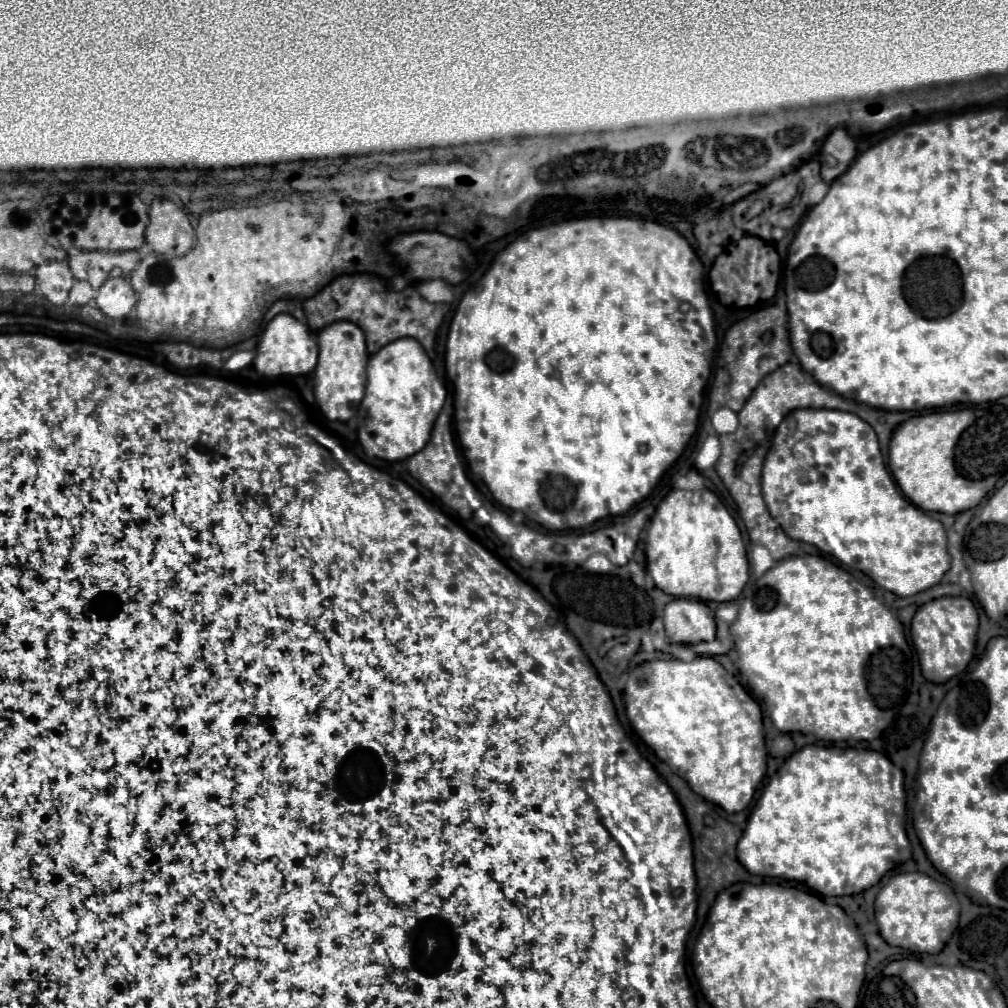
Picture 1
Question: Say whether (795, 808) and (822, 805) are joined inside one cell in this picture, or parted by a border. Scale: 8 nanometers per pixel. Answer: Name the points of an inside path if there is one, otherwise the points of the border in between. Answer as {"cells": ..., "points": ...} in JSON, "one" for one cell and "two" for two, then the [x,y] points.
{"cells":"one","points":[[808,807]]}

